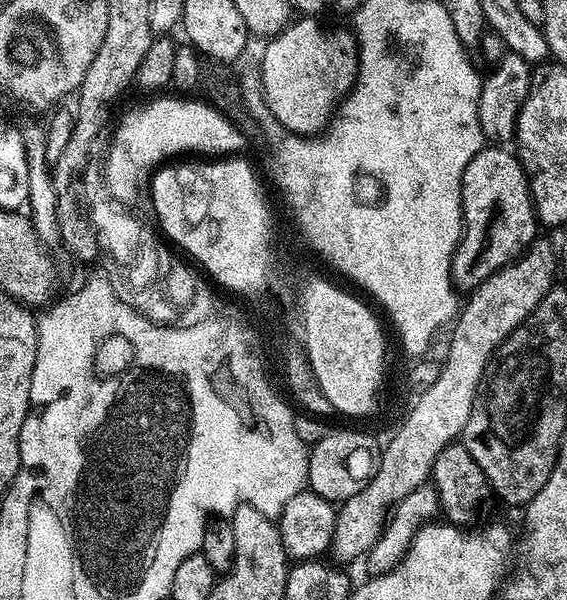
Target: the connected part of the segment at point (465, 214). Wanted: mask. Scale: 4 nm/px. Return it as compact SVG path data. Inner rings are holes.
M489 144L482 148L467 164L461 181L461 217L463 229L457 251L453 253L453 284L465 292L477 289L478 284L499 272L508 262L514 262L538 237L539 223L533 210L533 197L529 191L529 178L521 167L521 160L512 149Z

